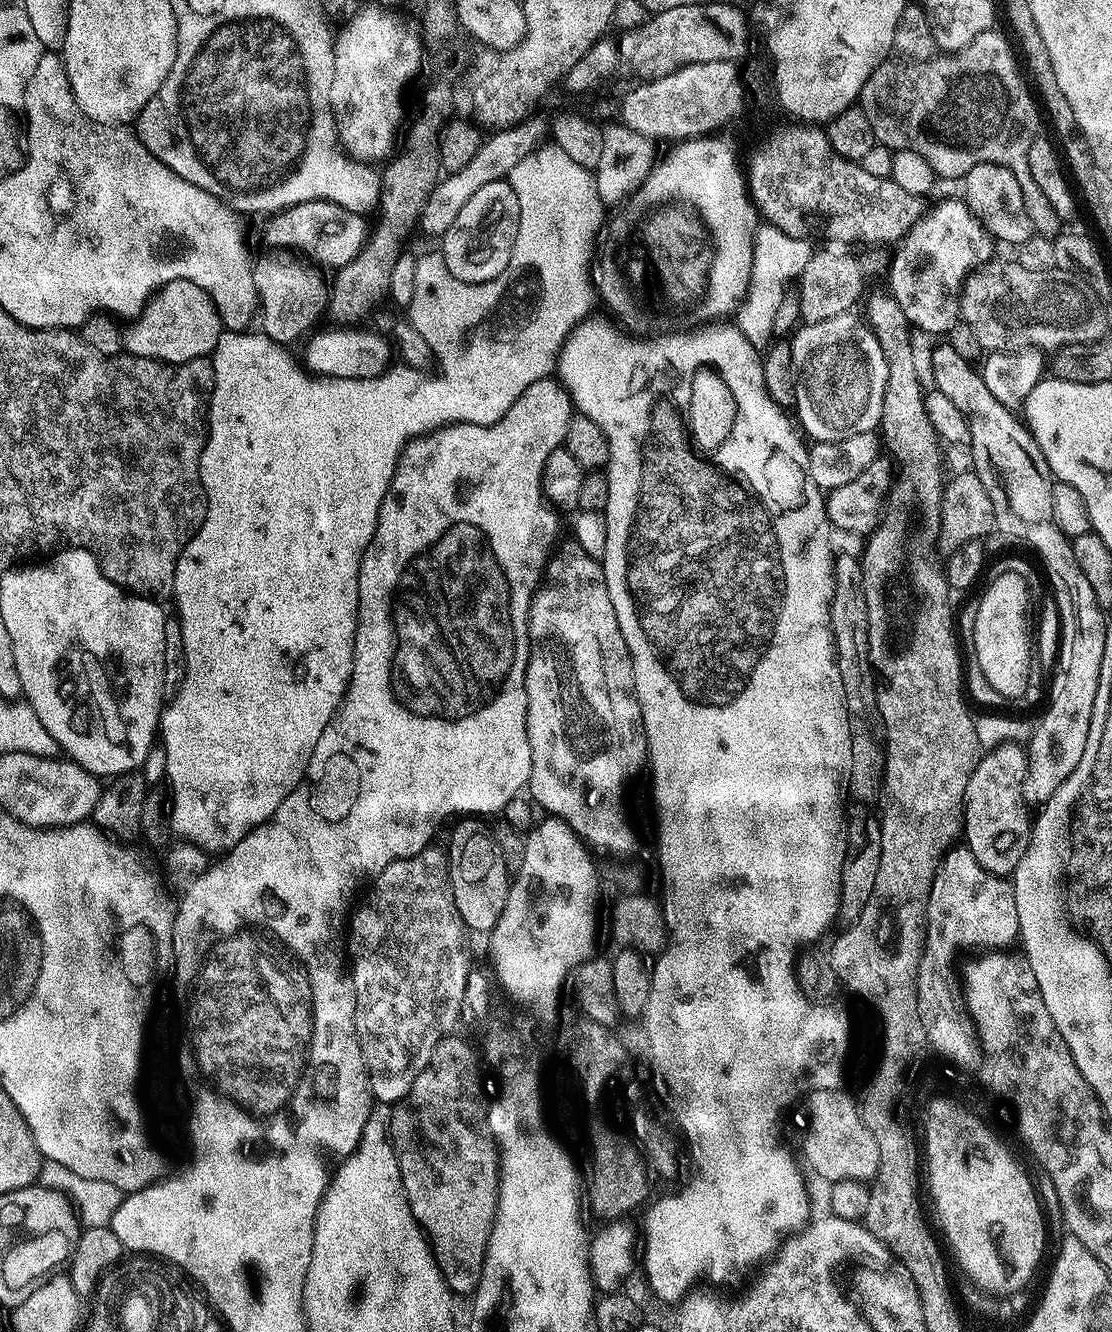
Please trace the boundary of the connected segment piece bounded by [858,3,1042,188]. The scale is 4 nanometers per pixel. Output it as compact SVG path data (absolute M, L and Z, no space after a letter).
M909 3L902 10L902 18L898 18L898 26L894 30L894 42L892 49L887 58L885 58L879 66L874 70L874 74L870 74L870 78L866 78L866 82L860 91L860 99L858 107L864 111L866 118L870 118L870 130L874 130L874 138L877 144L885 144L887 148L893 150L914 150L914 154L922 154L922 158L926 158L926 162L930 164L936 172L937 177L948 180L955 178L963 178L967 172L974 170L974 166L979 164L997 164L998 166L1006 166L1014 174L1014 178L1020 176L1018 186L1028 188L1028 184L1032 184L1033 180L1028 180L1030 173L1030 162L1024 164L1024 157L1030 154L1031 143L1034 142L1038 133L1041 131L1042 123L1040 121L1041 109L1038 107L1037 97L1034 95L1033 89L1027 82L1022 82L1016 73L1020 71L1016 65L1017 53L1012 53L1012 48L1008 45L1008 40L1002 33L997 30L989 30L978 34L978 38L974 38L974 42L970 42L970 46L963 48L961 52L941 52L940 48L934 42L934 34L930 30L930 22L926 18L923 7L919 3Z

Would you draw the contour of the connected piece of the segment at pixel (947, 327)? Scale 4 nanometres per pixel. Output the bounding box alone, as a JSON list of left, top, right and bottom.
[888,199,994,332]

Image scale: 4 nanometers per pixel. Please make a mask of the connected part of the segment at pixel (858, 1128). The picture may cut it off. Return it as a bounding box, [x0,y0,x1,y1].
[802,1089,878,1181]

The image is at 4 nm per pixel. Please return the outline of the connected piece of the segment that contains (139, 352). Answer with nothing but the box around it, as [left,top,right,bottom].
[122,280,222,364]

